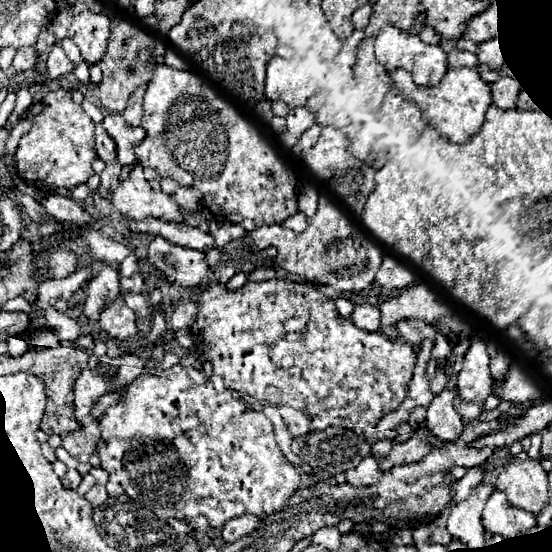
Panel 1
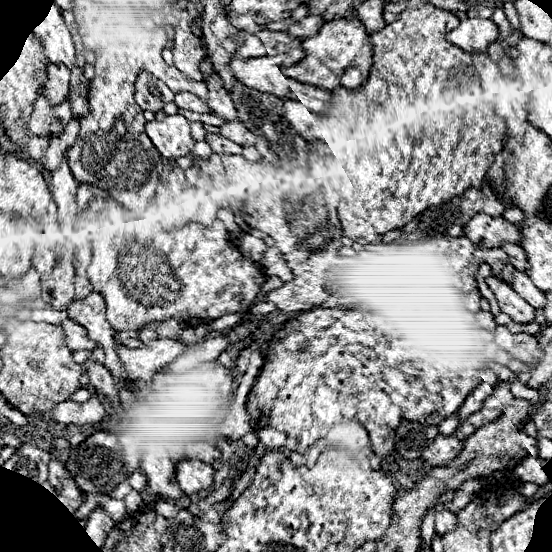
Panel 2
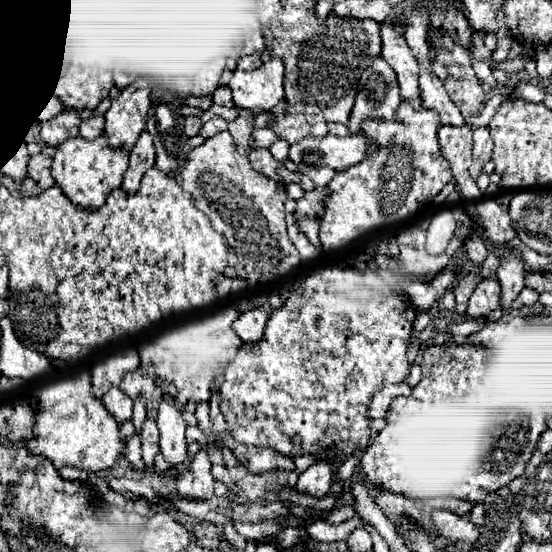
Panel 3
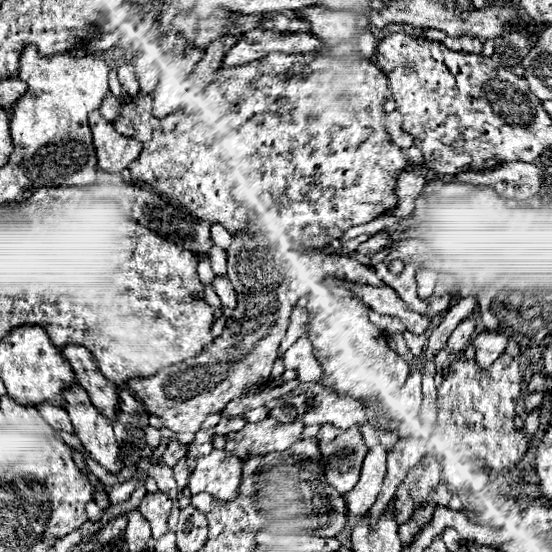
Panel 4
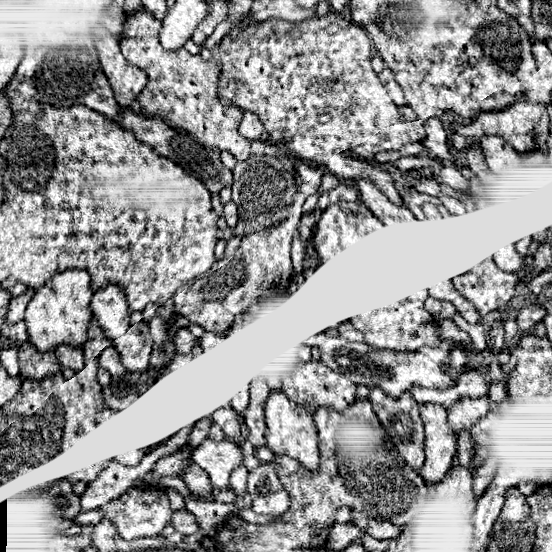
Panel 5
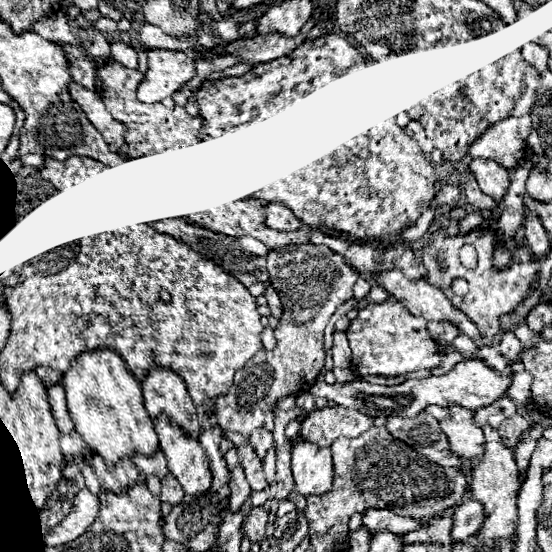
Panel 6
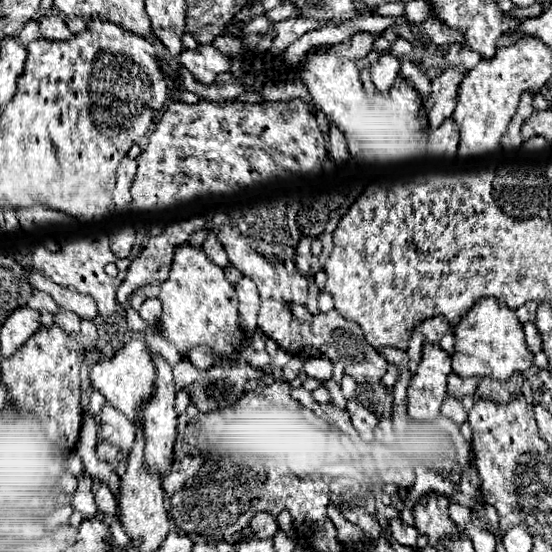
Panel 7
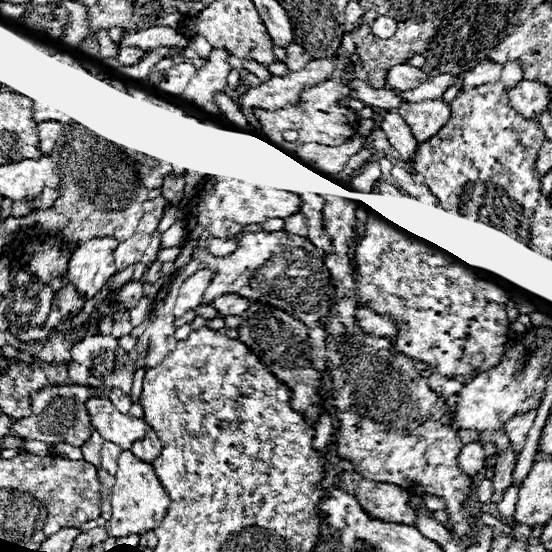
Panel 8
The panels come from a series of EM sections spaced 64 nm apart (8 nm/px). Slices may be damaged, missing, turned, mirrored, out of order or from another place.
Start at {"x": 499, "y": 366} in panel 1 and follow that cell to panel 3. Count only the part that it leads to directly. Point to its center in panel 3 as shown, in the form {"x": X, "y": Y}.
{"x": 151, "y": 446}

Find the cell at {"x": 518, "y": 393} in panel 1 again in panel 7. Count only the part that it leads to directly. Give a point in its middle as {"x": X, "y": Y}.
{"x": 486, "y": 100}

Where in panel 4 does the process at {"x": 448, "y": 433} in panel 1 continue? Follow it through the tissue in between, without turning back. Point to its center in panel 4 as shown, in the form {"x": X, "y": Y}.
{"x": 177, "y": 7}

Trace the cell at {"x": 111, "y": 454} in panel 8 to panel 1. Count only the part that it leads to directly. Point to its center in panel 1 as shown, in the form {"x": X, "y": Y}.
{"x": 456, "y": 58}

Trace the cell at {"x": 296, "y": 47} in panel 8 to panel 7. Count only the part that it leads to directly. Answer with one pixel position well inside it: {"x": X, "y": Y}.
{"x": 39, "y": 299}

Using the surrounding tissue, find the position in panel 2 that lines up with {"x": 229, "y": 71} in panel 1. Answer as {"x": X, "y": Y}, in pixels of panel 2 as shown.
{"x": 127, "y": 158}

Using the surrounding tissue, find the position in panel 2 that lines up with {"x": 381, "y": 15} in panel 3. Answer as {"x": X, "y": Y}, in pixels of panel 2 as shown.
{"x": 58, "y": 160}

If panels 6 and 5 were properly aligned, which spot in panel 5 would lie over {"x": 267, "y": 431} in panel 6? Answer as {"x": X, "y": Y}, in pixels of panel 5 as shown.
{"x": 223, "y": 329}

